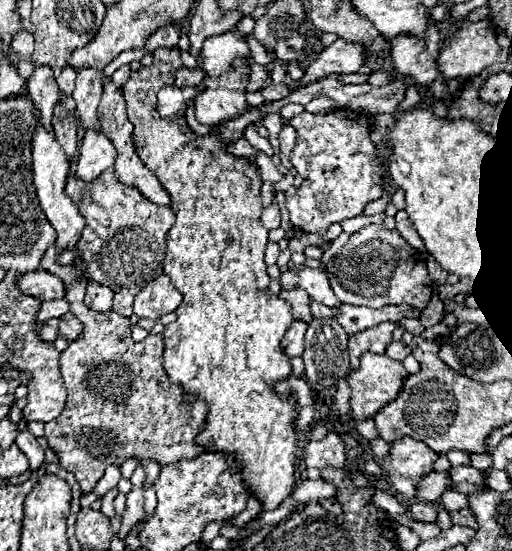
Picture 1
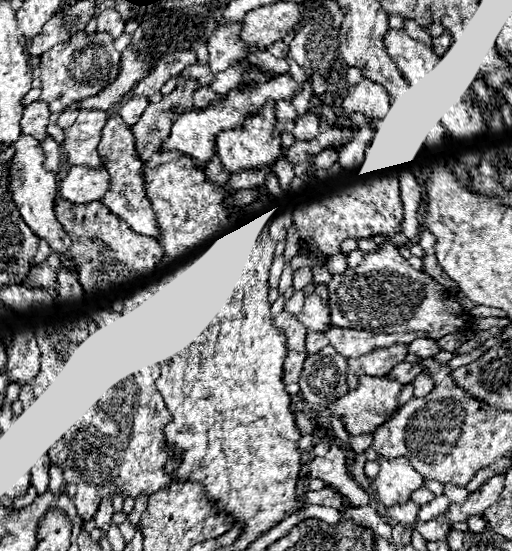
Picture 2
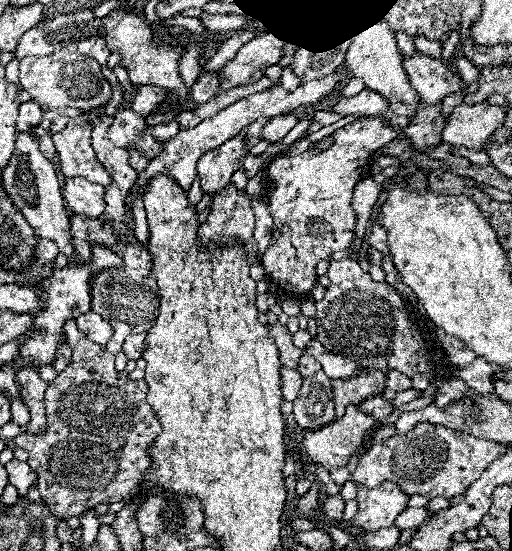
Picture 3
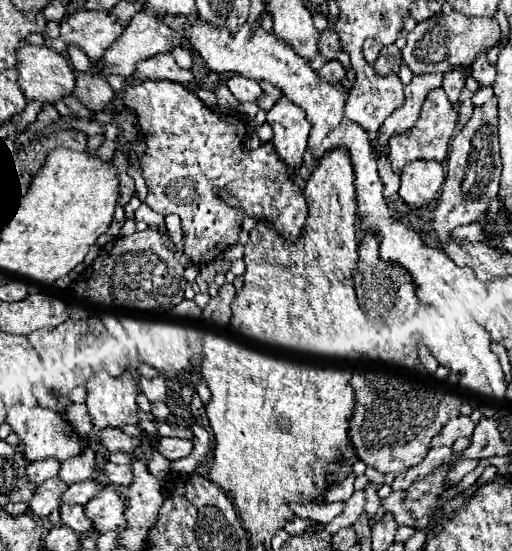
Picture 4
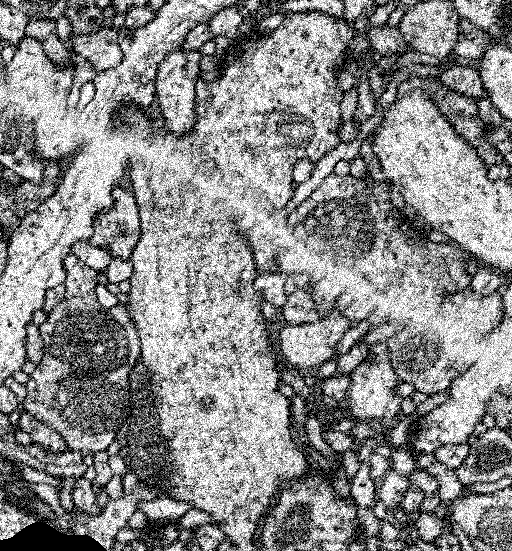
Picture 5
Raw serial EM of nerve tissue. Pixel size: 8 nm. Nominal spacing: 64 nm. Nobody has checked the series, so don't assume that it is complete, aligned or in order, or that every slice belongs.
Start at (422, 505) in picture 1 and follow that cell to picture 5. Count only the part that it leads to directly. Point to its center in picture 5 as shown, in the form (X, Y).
(380, 466)

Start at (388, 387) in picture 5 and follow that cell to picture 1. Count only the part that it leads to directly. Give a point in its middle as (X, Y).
(410, 460)

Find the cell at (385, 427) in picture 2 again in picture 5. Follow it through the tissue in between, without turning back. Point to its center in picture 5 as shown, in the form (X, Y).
(430, 358)

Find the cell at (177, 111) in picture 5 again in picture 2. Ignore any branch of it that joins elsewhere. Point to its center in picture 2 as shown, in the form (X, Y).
(260, 141)

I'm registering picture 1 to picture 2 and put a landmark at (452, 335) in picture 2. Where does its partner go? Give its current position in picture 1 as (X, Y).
(426, 312)

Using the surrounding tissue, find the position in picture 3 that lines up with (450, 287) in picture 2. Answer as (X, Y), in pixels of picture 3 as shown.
(410, 302)

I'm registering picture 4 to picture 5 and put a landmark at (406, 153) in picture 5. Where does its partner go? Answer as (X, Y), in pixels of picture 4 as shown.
(81, 213)

